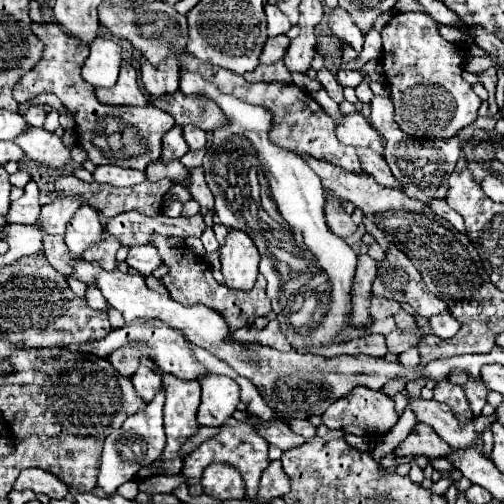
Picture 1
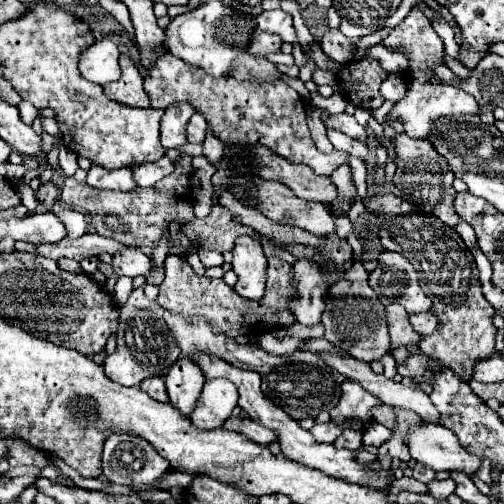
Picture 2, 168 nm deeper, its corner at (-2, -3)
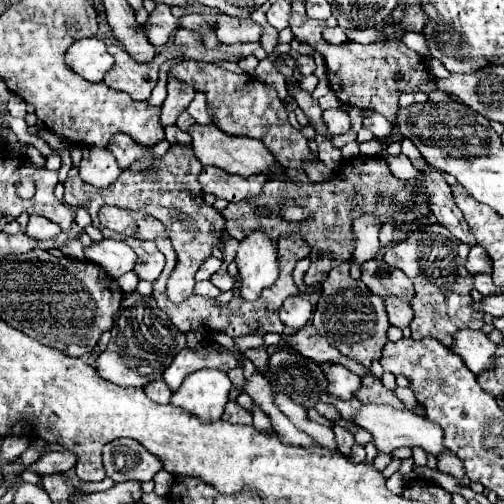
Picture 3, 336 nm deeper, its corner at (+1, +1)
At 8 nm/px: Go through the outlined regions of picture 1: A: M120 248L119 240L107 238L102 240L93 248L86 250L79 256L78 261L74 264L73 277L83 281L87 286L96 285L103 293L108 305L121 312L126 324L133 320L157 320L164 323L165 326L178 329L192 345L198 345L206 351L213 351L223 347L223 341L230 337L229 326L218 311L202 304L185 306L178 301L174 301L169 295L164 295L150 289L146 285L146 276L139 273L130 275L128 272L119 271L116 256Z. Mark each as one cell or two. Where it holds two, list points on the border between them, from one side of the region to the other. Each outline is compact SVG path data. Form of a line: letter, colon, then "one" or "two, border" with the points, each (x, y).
A: two, border (79, 259), (88, 262), (95, 261), (106, 270), (116, 269)

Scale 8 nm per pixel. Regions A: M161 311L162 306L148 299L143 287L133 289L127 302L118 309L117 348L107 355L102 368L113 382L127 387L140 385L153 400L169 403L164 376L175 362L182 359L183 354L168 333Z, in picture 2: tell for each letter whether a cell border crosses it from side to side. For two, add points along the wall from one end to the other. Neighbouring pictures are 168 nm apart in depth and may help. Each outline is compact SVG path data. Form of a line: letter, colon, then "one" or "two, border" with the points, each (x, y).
A: two, border (163, 378), (159, 375), (153, 375), (147, 377), (140, 385)

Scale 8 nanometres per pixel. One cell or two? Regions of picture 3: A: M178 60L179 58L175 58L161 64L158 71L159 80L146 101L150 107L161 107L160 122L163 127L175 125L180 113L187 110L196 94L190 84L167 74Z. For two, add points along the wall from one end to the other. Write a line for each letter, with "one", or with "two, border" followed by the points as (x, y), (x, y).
A: two, border (168, 75), (166, 78), (167, 92), (161, 106)

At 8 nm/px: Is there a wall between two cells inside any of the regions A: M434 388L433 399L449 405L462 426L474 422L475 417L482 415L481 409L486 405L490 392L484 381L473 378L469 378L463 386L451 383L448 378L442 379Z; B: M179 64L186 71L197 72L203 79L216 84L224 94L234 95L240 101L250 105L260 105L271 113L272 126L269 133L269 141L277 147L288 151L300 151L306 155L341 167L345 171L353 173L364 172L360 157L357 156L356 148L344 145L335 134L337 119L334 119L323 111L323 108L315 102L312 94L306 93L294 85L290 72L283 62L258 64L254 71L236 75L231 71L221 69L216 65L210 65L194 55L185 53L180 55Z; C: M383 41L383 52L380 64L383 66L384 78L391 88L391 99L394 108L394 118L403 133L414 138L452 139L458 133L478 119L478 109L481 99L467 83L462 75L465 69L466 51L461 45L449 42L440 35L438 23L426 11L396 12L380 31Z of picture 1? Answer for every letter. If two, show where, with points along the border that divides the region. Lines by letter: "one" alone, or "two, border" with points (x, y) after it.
A: two, border (463, 386), (462, 390), (466, 401), (475, 416)
B: two, border (242, 77), (252, 82), (262, 80), (291, 82)
C: one

